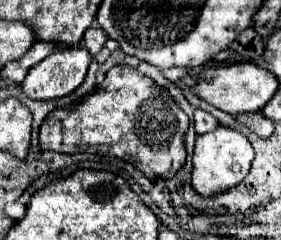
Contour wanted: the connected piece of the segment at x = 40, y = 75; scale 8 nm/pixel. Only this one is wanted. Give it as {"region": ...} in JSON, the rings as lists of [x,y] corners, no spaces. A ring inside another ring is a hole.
{"region":[[[82,45],[64,47],[34,65],[22,81],[22,91],[30,99],[52,101],[70,95],[86,77],[92,57]]]}

